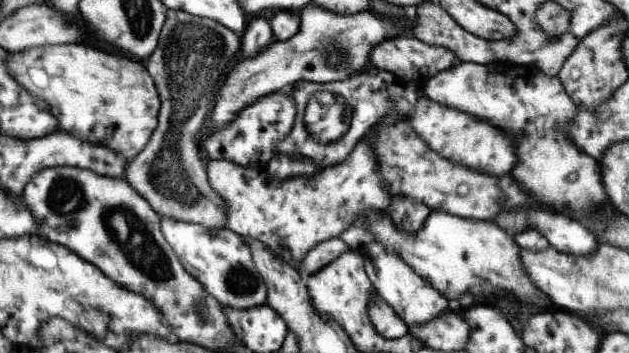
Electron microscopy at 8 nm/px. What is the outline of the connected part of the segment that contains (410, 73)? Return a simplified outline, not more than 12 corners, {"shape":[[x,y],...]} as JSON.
{"shape":[[403,35],[372,46],[372,67],[425,81],[460,63]]}

